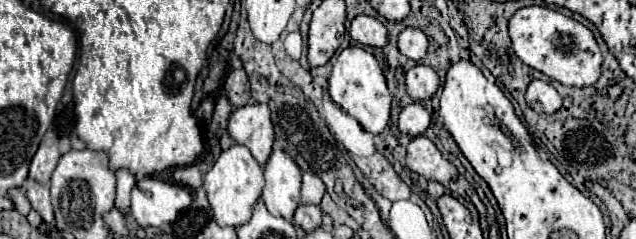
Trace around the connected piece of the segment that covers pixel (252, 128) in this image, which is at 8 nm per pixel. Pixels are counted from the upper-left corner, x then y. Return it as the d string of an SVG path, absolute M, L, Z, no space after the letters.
M247 104L233 110L227 126L227 132L233 142L247 146L261 166L271 156L271 144L275 134L269 114L271 112L267 104Z

